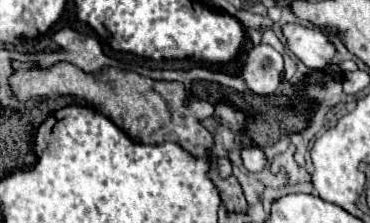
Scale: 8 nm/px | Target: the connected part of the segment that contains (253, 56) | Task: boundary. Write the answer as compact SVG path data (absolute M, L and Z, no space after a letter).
M257 45L247 53L243 65L245 85L253 93L273 93L281 83L283 57L269 45Z

